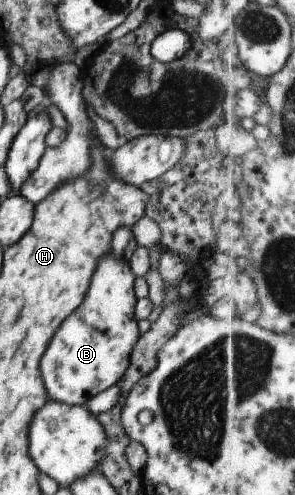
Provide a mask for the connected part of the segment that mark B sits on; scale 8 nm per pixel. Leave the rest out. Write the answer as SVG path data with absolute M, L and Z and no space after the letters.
M112 252L97 262L85 300L69 318L65 318L41 358L41 374L48 399L87 407L91 398L117 385L125 375L132 349L141 336L134 318L134 307L138 302L135 280L130 264Z

